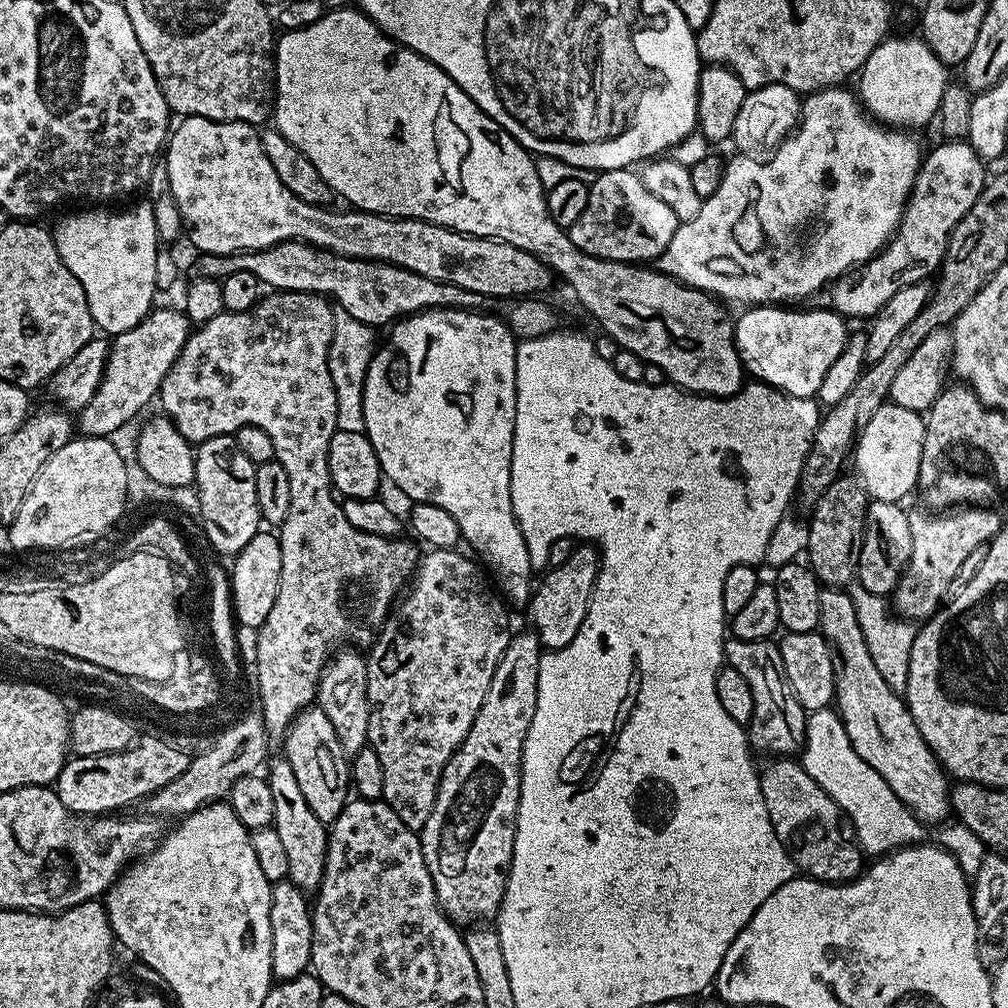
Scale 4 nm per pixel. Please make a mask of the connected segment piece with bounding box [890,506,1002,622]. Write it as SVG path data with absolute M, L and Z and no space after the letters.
M960 506L947 514L923 511L908 512L912 549L908 565L904 567L900 581L896 584L896 591L890 596L890 604L896 615L913 622L923 621L937 612L949 595L948 587L963 570L964 563L972 555L975 557L999 534L1002 523L1002 517L988 506Z

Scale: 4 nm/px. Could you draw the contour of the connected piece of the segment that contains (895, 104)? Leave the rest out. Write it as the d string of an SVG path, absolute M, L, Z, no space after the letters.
M916 34L889 35L872 51L870 58L866 58L863 68L858 73L860 88L858 99L864 106L865 112L873 120L901 130L916 130L924 128L928 123L937 119L942 102L942 94L950 83L949 69L936 57L934 50L930 50L928 43Z

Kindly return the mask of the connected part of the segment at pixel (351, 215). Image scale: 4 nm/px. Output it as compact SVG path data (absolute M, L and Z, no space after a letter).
M185 116L179 121L180 125L171 129L166 141L166 159L170 176L170 190L174 194L174 202L178 202L178 210L184 219L186 236L192 239L192 244L200 254L218 254L219 256L235 256L238 252L257 252L287 240L303 240L305 244L313 244L316 248L324 248L333 252L335 256L349 256L355 260L379 260L382 264L402 266L406 270L414 270L414 274L422 274L422 278L434 278L434 282L450 282L454 286L462 286L462 290L474 290L474 294L482 294L485 298L492 296L508 296L507 298L528 298L533 294L544 294L544 291L554 281L554 274L534 254L526 250L518 250L518 246L510 246L501 240L490 240L487 236L467 236L465 232L455 232L452 228L443 228L425 220L405 220L394 216L378 216L375 212L347 210L348 212L331 212L328 206L302 202L286 186L282 186L282 178L278 178L274 166L270 166L270 158L266 158L266 150L262 150L260 132L253 125L242 122L226 122L225 120L211 120L201 116Z

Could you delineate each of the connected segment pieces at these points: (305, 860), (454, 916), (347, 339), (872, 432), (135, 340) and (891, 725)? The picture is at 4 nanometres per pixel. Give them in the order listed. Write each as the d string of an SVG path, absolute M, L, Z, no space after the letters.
M287 758L279 759L276 761L273 759L266 768L270 794L274 794L272 827L276 829L278 838L282 841L286 859L290 861L288 879L305 894L312 894L322 882L326 850L328 849L328 828L317 818L314 810L310 810L306 798L302 795L302 789L298 786L298 777L294 775L294 766L290 766Z
M517 631L506 646L506 654L490 678L490 690L456 753L446 762L444 773L434 798L434 810L426 818L426 826L418 835L430 878L434 882L436 900L440 909L457 926L476 926L488 922L500 910L504 897L504 887L508 881L510 862L514 854L514 834L516 815L520 805L520 767L522 750L530 722L534 722L534 710L538 706L538 666L542 655L542 645L535 632Z
M339 306L333 307L334 330L328 347L328 365L330 382L334 382L336 395L336 427L342 432L364 432L364 387L366 370L370 366L373 354L376 353L377 329L366 322L358 322L351 314L346 314Z
M886 402L866 422L866 426L860 429L854 445L854 464L856 460L855 475L860 485L868 493L872 500L881 500L891 504L903 501L903 496L913 495L918 485L918 470L922 466L922 442L924 441L925 417L914 410L906 410L906 406Z
M153 307L138 326L118 334L111 341L104 373L94 398L78 413L78 428L85 436L108 438L112 431L137 419L148 403L157 399L162 382L174 366L190 335L190 321L179 307Z
M825 587L820 593L818 610L818 631L826 646L830 646L830 662L834 662L834 708L840 714L850 746L854 746L862 762L886 778L886 786L898 794L921 824L936 826L947 821L950 816L949 777L936 755L928 749L903 695L890 690L886 678L878 674L878 666L874 666L870 650L866 650L866 638L862 638L851 595L843 588Z

